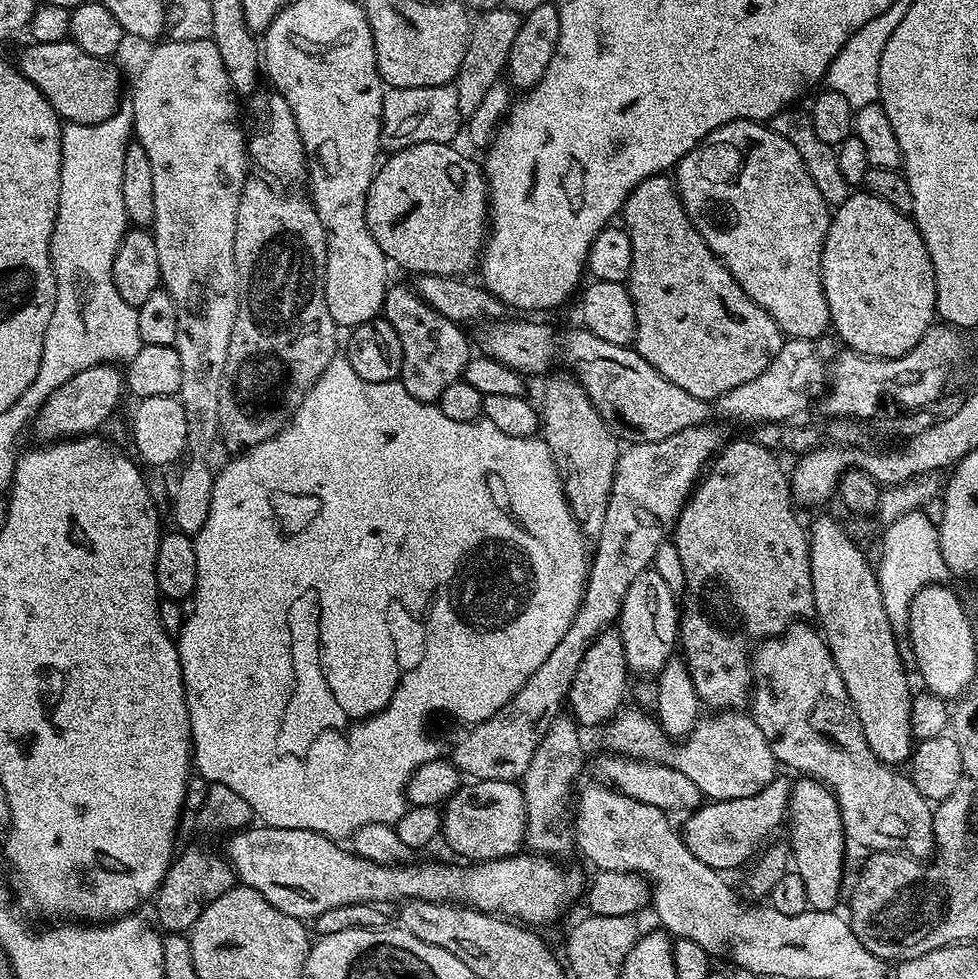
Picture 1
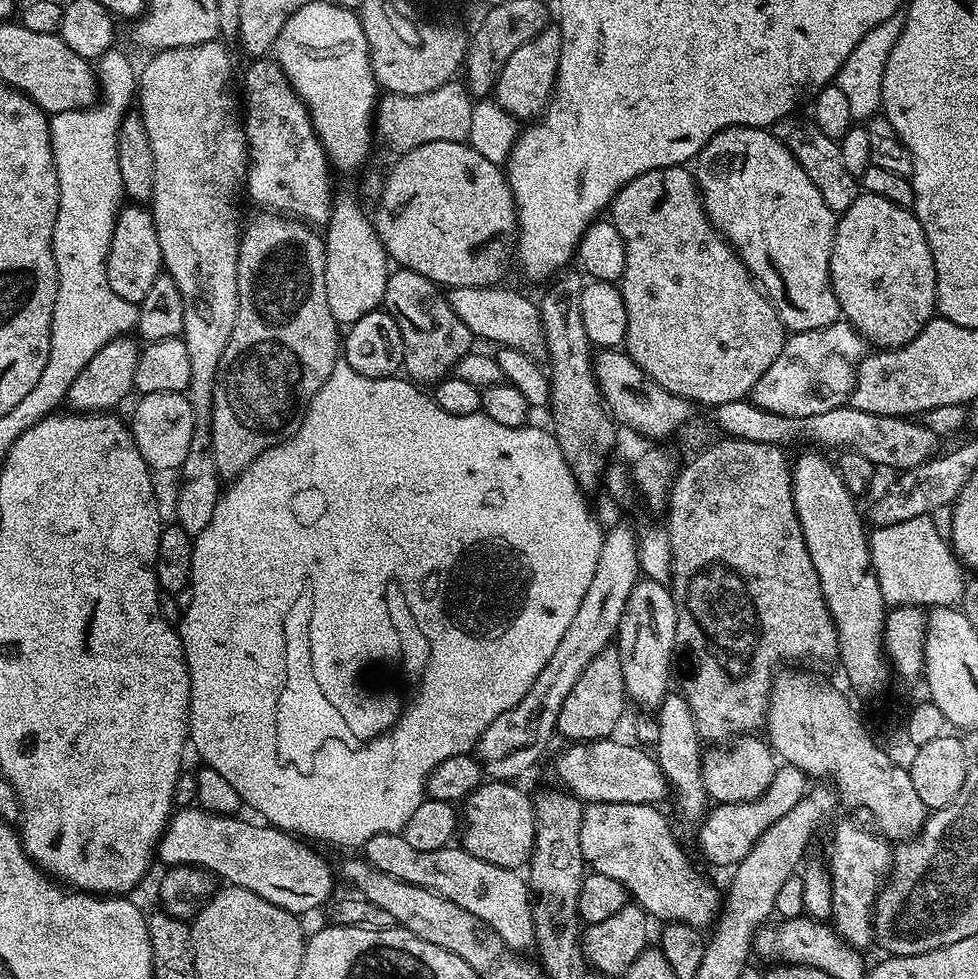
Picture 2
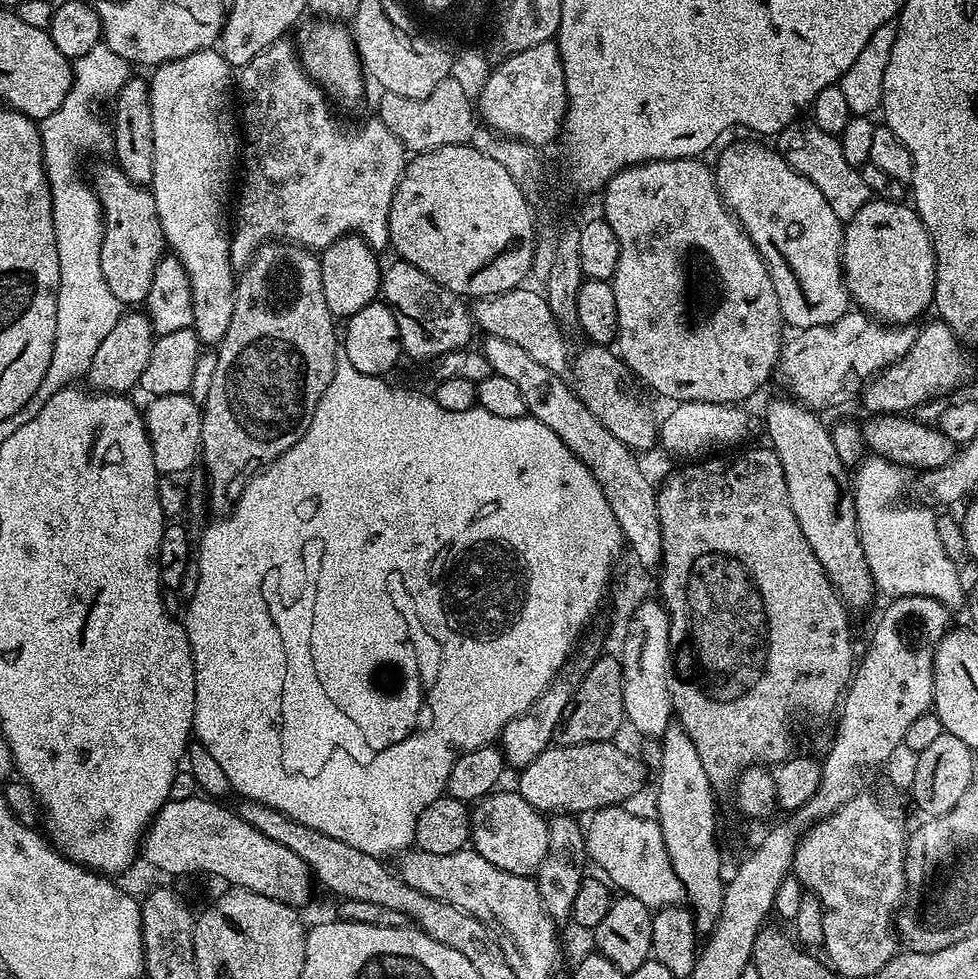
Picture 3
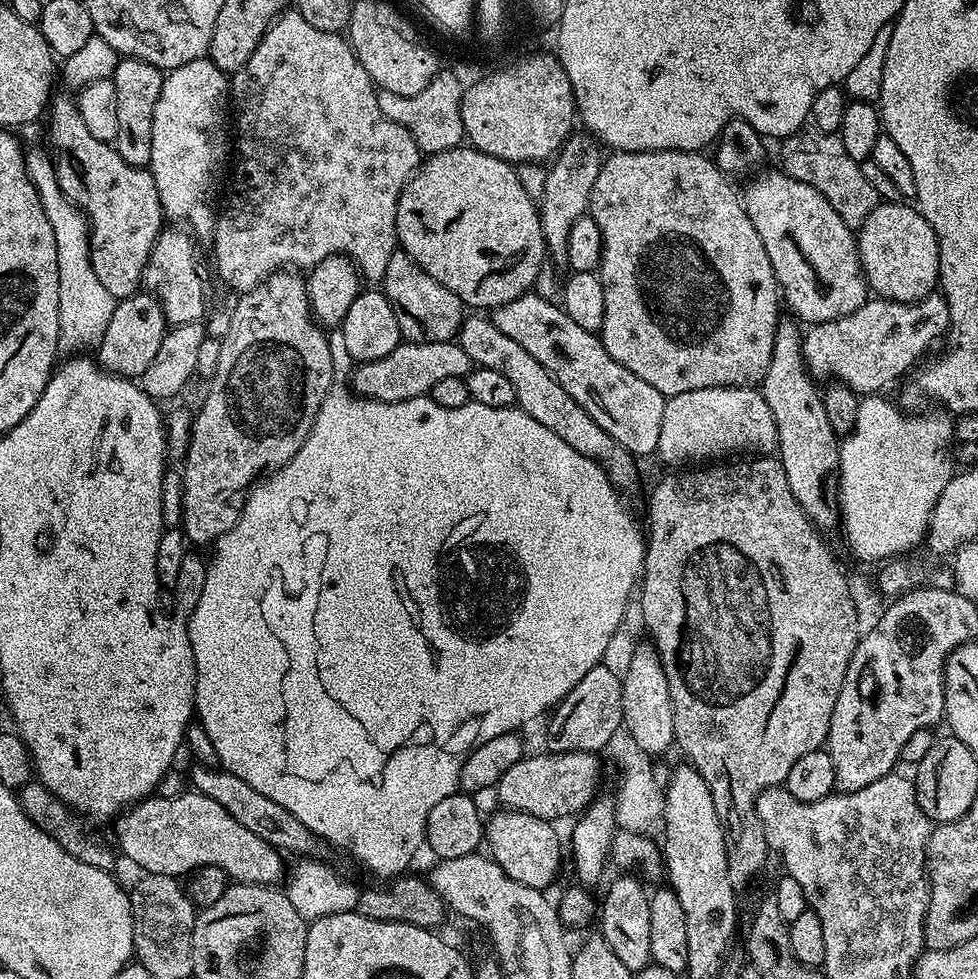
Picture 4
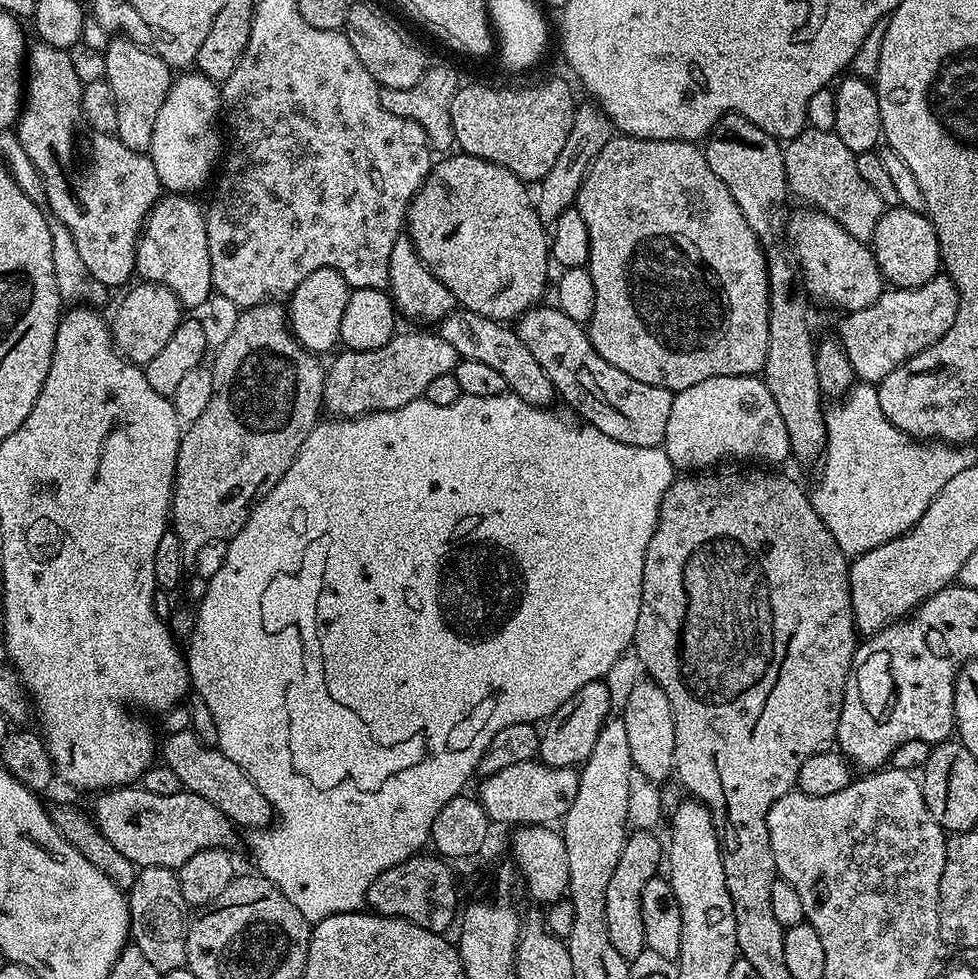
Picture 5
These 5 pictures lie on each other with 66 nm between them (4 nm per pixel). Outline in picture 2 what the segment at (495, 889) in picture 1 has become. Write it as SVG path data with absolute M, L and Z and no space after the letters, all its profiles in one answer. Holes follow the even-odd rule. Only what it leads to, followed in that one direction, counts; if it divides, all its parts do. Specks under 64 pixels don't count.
M199 806L173 811L160 836L159 863L161 860L164 866L190 864L202 868L209 874L220 875L225 885L250 890L287 912L305 914L315 908L323 909L329 903L334 868L311 848L311 843L279 828L236 819L240 818L218 816Z

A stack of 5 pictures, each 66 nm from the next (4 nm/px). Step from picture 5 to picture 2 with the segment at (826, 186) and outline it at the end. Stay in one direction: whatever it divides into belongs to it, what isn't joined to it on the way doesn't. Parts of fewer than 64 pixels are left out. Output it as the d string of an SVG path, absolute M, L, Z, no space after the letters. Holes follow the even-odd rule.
M796 114L784 116L777 124L771 125L770 131L773 136L778 137L782 146L786 146L786 150L790 150L790 154L794 154L798 166L806 170L810 182L818 186L818 194L822 194L822 202L826 202L826 206L830 206L830 210L834 213L844 212L856 201L858 178L850 174L846 166L842 166L842 150L839 143L826 138L826 134L822 134L822 130L818 130L818 126L812 123L811 119L799 120L798 117L799 115Z

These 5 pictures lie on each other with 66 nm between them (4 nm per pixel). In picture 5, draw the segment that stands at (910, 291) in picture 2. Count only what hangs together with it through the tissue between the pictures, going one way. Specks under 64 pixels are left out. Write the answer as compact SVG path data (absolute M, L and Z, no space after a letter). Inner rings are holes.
M903 206L884 211L870 241L874 258L885 281L894 288L917 288L930 282L941 271L940 243L931 220L922 212Z

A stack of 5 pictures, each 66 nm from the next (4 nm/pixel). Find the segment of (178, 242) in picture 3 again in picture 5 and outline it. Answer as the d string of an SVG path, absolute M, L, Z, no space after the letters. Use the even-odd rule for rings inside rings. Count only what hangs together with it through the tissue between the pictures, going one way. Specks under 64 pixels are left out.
M196 70L173 79L154 122L150 155L154 170L158 170L161 189L169 193L196 194L208 179L208 183L213 179L222 156L222 92L217 81L201 76Z

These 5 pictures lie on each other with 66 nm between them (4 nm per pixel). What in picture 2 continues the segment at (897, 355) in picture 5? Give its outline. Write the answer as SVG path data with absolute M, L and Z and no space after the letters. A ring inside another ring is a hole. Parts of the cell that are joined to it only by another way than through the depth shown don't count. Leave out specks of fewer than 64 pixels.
M837 322L829 328L791 333L787 337L782 354L774 358L770 370L766 370L766 374L762 374L762 378L758 378L758 382L752 387L751 403L774 414L797 416L800 419L847 405L852 394L852 387L856 385L856 369L859 368L865 355L864 337L847 322Z

